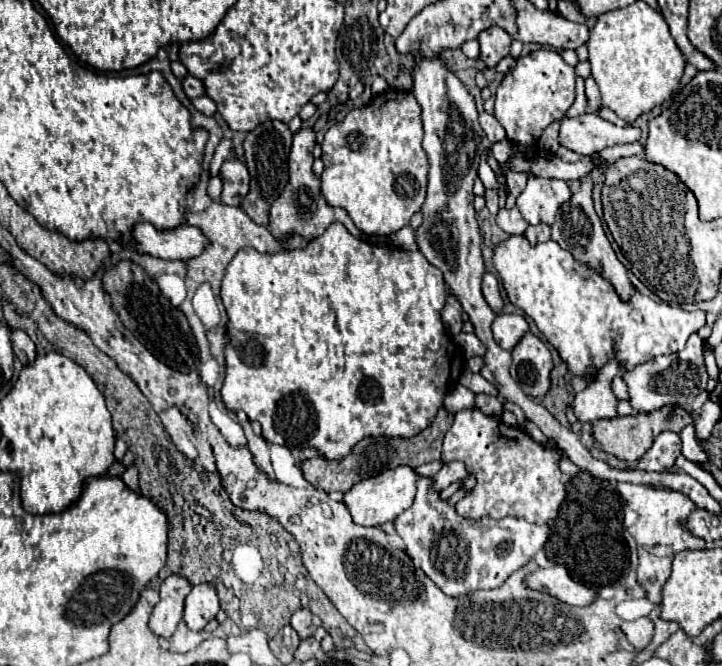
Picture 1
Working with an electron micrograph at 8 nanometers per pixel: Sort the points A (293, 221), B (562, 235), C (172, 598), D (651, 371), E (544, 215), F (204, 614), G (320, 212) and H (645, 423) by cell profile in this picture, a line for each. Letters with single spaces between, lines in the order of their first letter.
A G
B
C
D
E
F
H

